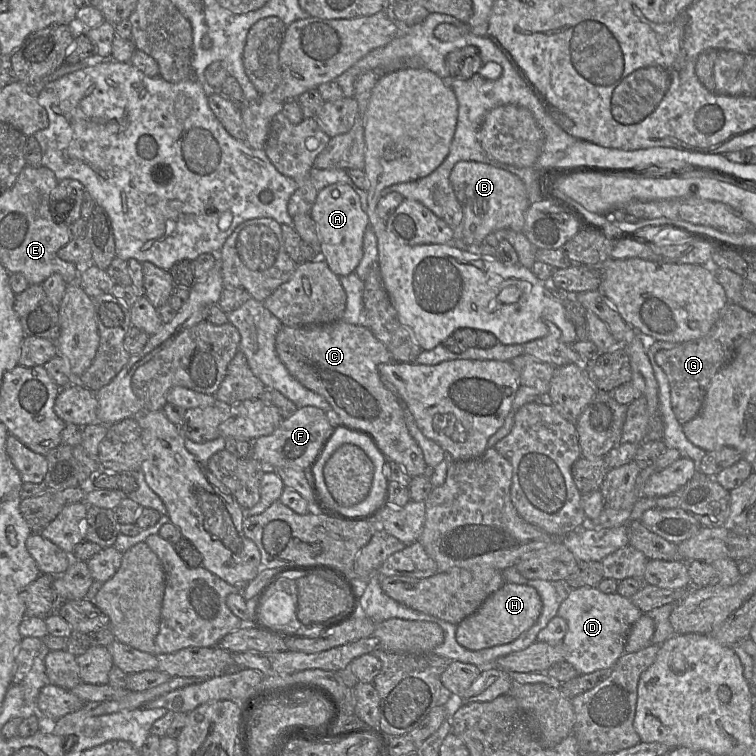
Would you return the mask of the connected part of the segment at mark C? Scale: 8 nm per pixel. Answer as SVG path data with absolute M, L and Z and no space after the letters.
M343 321L298 327L282 326L276 336L275 349L281 362L298 382L327 400L336 426L340 423L348 429L369 435L387 460L400 465L410 477L429 478L429 467L421 448L408 431L400 403L396 395L383 384L379 374L379 365L392 361L390 352L370 329Z

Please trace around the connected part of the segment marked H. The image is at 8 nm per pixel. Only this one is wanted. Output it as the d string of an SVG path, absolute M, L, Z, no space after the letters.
M504 583L471 615L457 624L456 640L468 650L482 650L514 641L538 619L542 602L537 591L528 585Z

